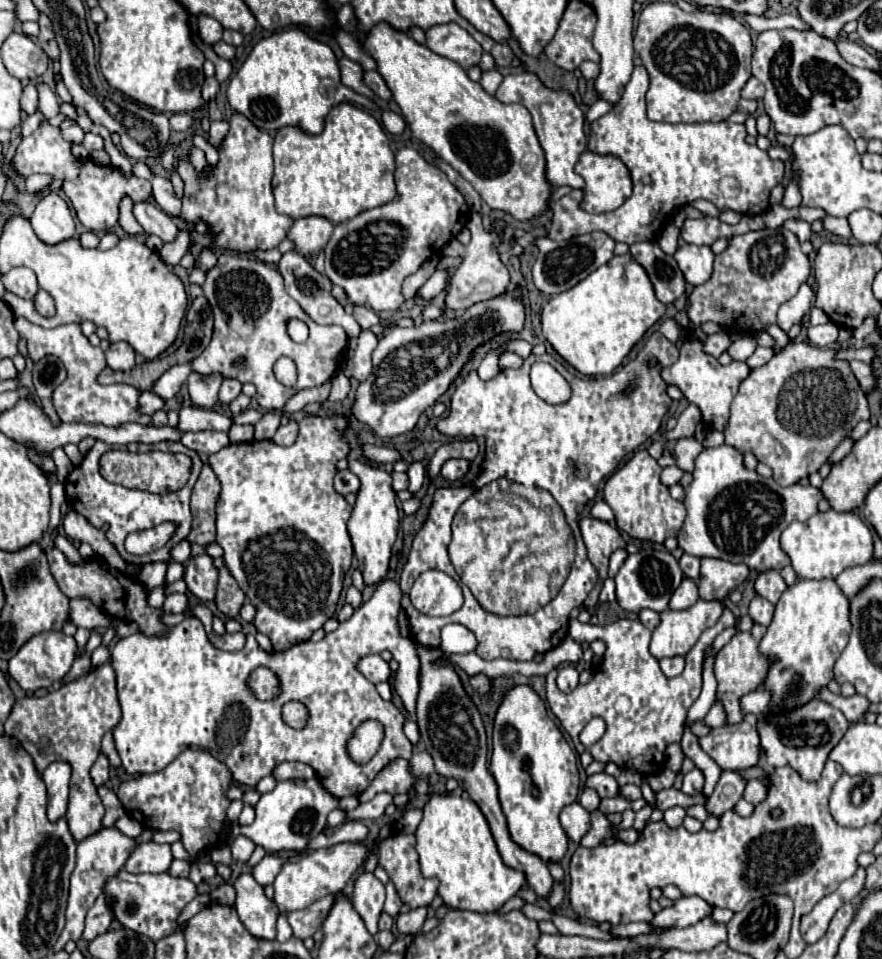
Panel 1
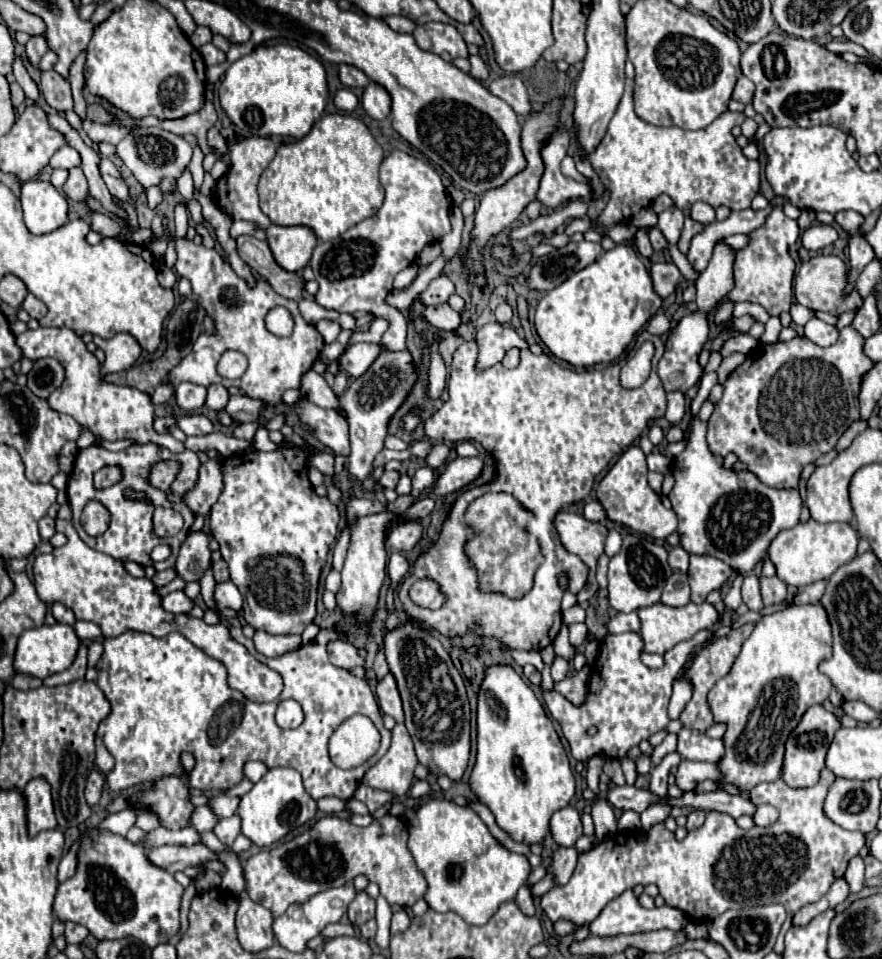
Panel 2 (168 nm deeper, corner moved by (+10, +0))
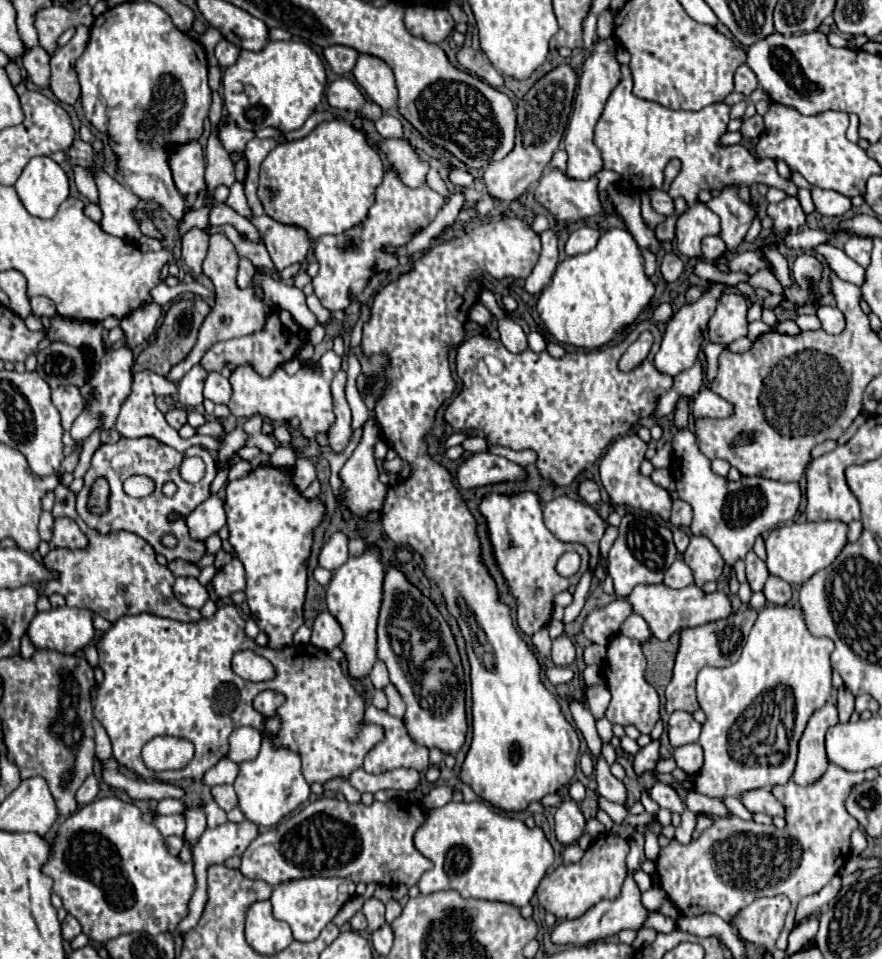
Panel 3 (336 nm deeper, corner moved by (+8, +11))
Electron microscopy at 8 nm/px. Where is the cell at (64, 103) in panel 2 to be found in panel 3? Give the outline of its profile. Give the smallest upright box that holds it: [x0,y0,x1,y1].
[50,26,90,105]

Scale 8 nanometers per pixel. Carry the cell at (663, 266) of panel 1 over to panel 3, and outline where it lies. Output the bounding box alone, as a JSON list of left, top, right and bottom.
[660,254,684,282]

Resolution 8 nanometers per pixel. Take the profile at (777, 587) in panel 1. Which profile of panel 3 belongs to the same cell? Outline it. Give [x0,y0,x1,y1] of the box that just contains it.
[764,576,792,606]

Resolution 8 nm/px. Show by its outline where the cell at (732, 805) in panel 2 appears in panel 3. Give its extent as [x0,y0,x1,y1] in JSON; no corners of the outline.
[738,788,784,816]

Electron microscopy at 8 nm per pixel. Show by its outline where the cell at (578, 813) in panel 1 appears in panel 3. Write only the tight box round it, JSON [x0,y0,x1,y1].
[554,800,586,846]

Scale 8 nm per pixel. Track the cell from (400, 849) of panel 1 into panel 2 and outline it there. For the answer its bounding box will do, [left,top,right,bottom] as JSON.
[244,815,428,917]

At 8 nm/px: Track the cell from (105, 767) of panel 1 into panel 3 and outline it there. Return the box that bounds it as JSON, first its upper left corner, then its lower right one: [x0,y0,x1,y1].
[76,774,98,806]

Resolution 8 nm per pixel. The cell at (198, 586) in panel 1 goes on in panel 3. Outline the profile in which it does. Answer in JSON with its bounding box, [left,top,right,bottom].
[186,494,226,542]

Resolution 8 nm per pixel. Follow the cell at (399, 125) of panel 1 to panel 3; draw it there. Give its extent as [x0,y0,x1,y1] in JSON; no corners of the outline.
[354,54,397,110]

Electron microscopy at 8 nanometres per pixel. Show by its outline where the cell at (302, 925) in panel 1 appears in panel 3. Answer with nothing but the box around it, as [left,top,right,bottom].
[270,878,356,942]

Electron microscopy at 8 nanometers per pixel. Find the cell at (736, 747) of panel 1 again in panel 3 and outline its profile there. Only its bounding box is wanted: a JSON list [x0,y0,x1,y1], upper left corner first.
[668,712,702,748]

